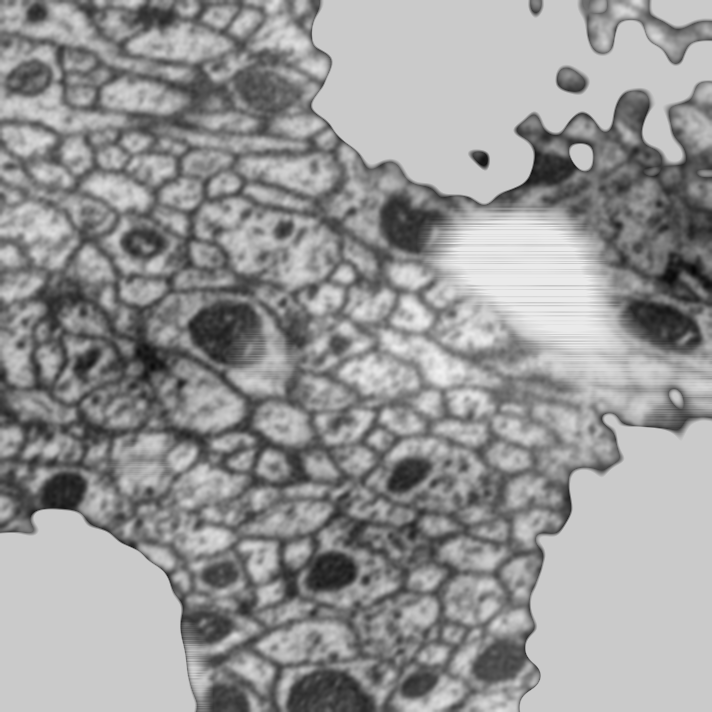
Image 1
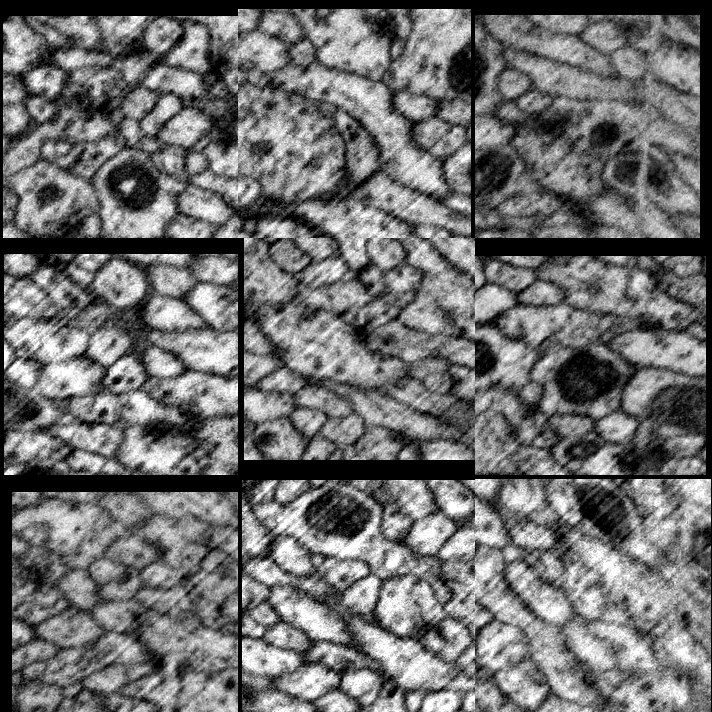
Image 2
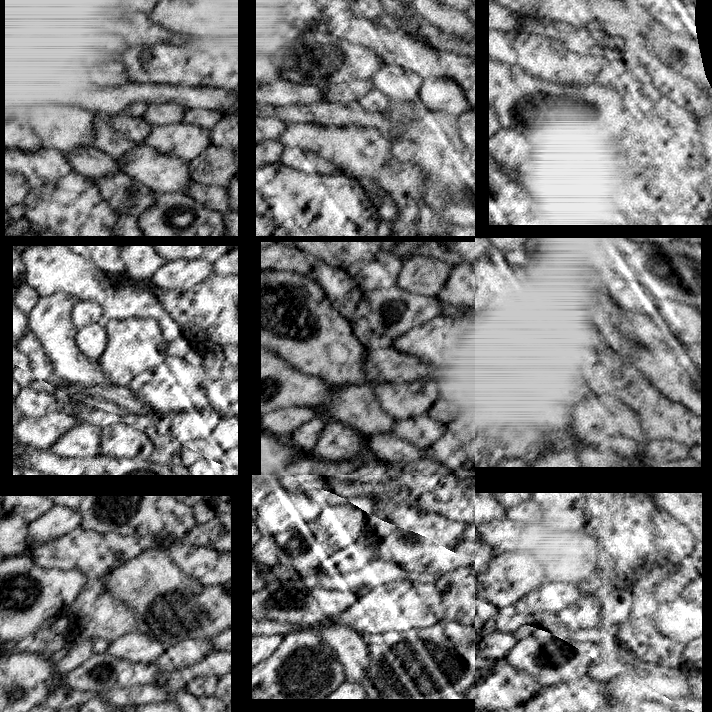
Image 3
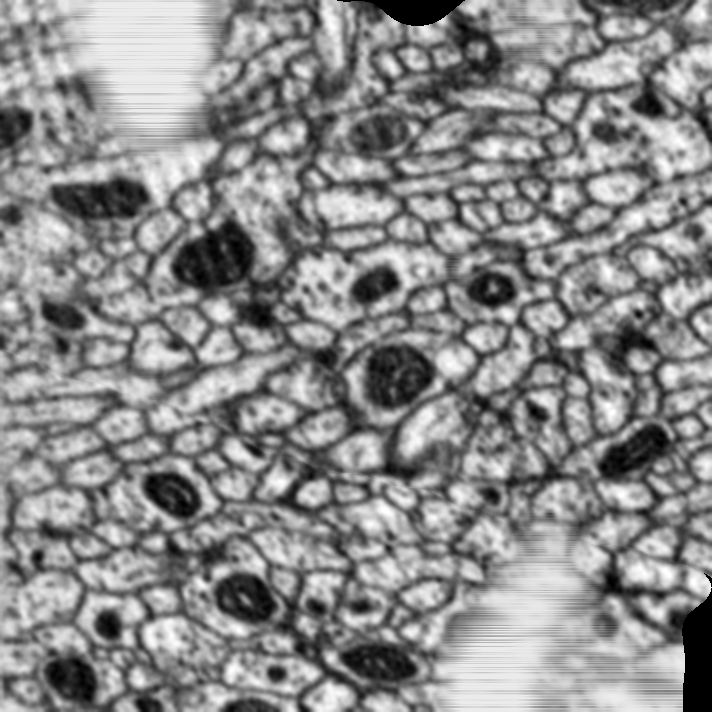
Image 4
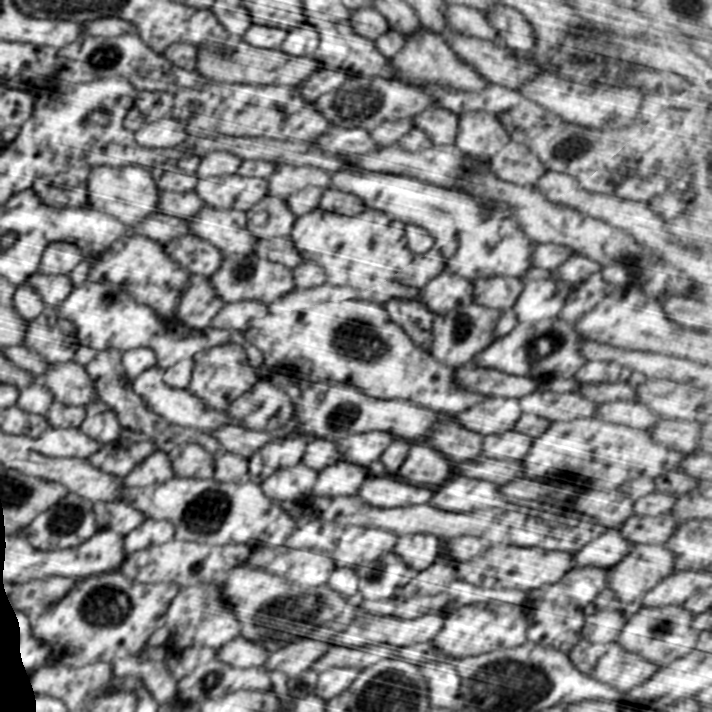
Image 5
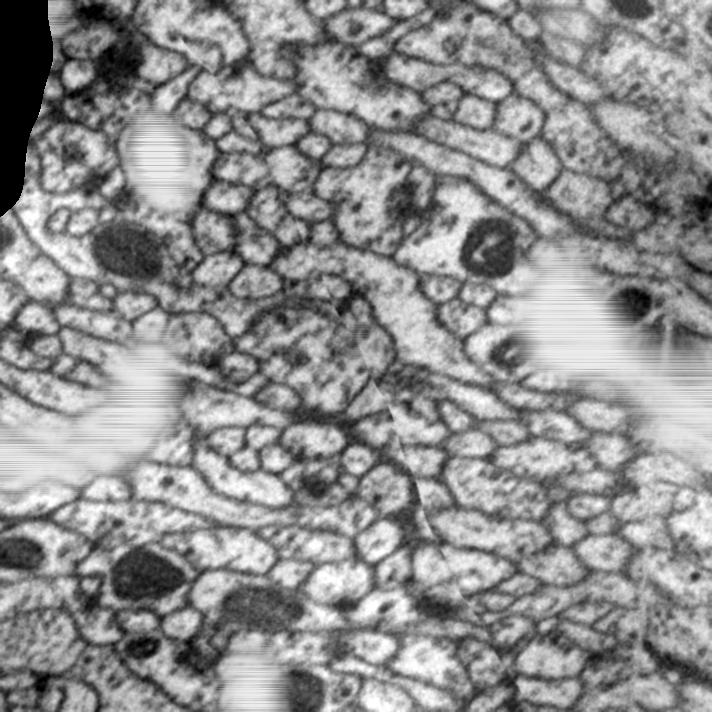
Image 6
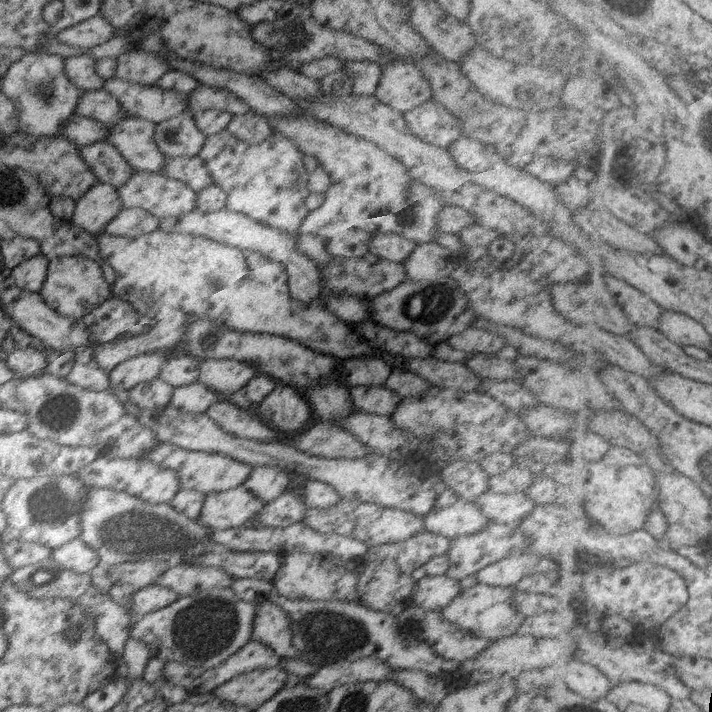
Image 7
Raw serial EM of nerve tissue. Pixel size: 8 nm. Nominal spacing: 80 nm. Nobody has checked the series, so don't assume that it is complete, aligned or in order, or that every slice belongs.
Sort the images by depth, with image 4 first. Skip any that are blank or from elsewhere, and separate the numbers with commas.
4, 1, 3, 5, 7, 2, 6

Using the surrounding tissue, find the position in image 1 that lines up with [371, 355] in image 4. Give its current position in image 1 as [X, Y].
[253, 313]

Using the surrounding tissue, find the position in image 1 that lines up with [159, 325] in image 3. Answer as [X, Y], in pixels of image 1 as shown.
[118, 342]

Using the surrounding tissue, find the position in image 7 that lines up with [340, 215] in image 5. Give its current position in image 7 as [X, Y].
[245, 142]

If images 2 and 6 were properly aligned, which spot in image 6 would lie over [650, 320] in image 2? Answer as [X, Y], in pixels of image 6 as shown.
[208, 518]

